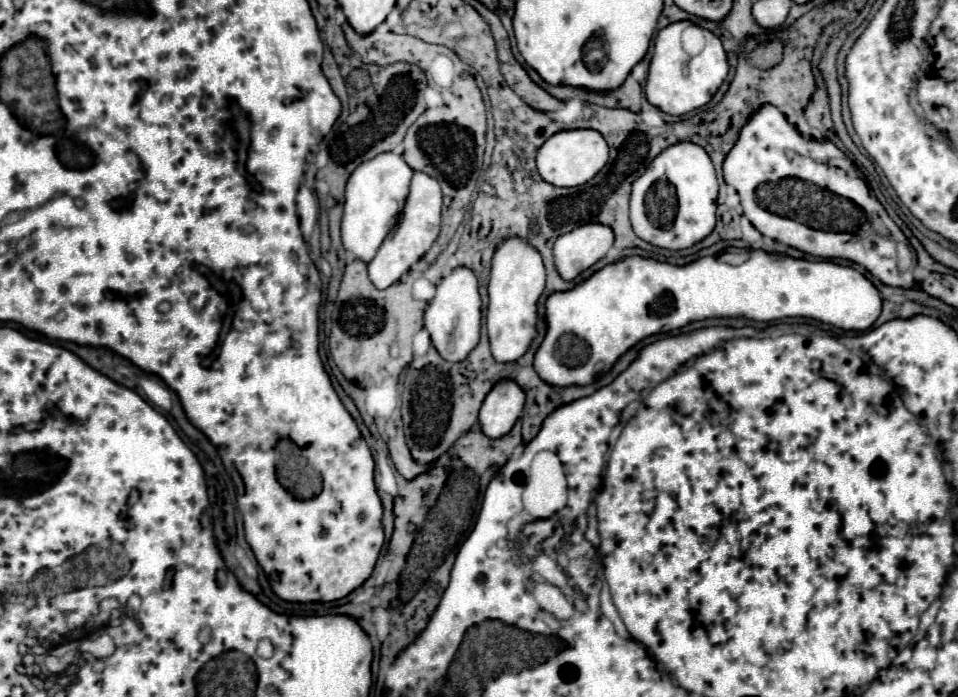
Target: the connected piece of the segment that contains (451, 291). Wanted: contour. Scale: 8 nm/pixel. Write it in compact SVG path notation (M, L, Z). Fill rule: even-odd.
M458 267L448 277L444 277L436 287L436 297L426 307L424 313L424 327L430 333L432 345L442 355L442 359L458 363L464 361L468 353L478 345L480 325L482 325L482 315L480 315L480 293L476 277L470 269Z

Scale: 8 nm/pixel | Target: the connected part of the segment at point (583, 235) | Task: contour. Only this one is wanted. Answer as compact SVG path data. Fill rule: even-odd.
M586 223L560 235L554 243L554 265L564 281L576 279L582 271L600 261L614 245L614 233L606 225Z

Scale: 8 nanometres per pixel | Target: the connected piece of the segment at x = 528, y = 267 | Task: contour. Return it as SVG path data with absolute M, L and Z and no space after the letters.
M506 239L502 247L494 253L490 283L488 283L488 317L486 329L490 337L492 357L498 363L512 363L518 361L538 335L538 299L544 293L544 263L538 251L522 239Z

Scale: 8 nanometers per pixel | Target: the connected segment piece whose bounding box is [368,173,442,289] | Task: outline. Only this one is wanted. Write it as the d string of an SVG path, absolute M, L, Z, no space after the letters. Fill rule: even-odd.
M414 173L410 195L406 199L402 217L394 231L384 239L382 247L378 249L376 257L368 263L368 277L378 289L386 289L392 283L396 283L418 259L424 257L424 253L432 247L432 243L438 237L440 231L440 211L442 211L442 191L440 183L432 179L426 173Z

